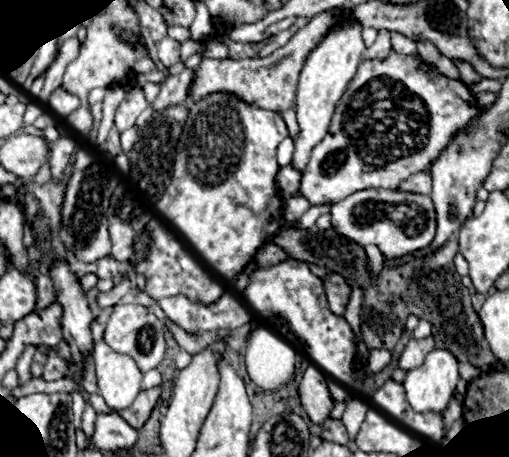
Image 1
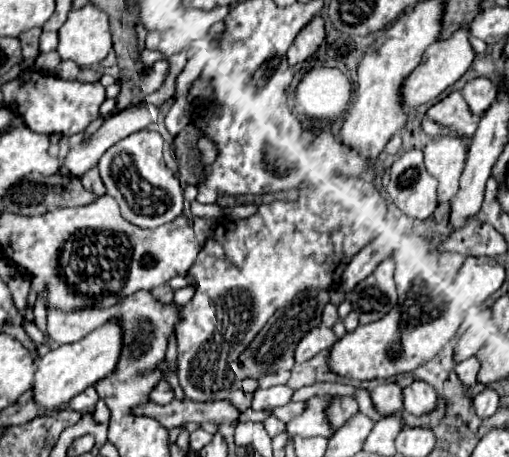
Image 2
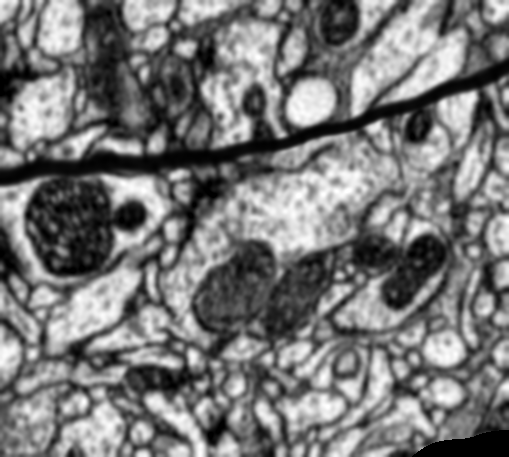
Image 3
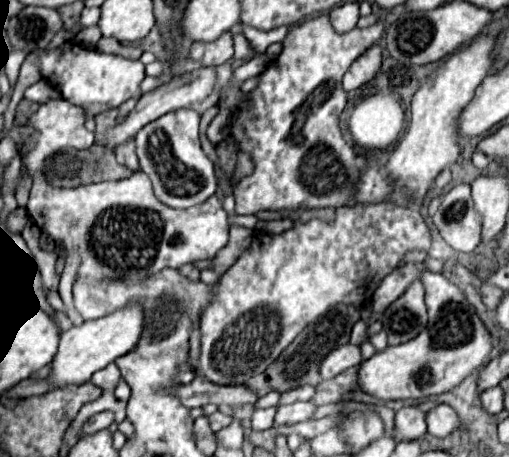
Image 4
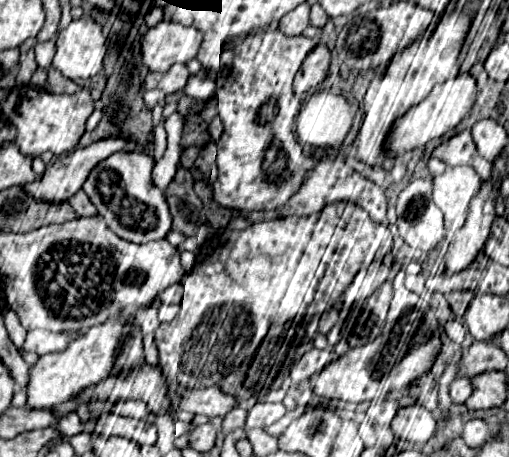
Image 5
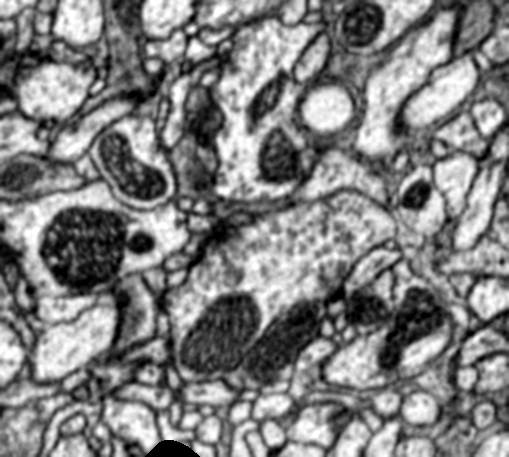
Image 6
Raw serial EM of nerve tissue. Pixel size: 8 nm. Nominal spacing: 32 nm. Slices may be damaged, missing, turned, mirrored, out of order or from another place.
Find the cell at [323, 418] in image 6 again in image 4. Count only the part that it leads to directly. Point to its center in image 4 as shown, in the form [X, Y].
[329, 445]

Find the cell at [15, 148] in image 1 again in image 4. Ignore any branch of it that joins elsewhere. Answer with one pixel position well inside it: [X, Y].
[441, 419]

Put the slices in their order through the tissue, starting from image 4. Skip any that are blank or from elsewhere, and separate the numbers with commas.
4, 2, 6, 5, 3, 1

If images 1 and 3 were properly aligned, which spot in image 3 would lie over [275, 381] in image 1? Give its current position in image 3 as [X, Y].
[319, 81]

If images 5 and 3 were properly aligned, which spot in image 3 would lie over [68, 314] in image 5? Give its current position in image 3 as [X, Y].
[70, 264]

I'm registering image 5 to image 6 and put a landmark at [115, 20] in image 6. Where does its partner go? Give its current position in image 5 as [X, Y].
[114, 53]

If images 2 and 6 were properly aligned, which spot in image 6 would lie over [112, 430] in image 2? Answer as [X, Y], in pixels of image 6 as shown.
[104, 412]

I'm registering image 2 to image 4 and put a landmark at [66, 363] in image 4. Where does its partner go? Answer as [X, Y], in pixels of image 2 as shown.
[45, 389]

